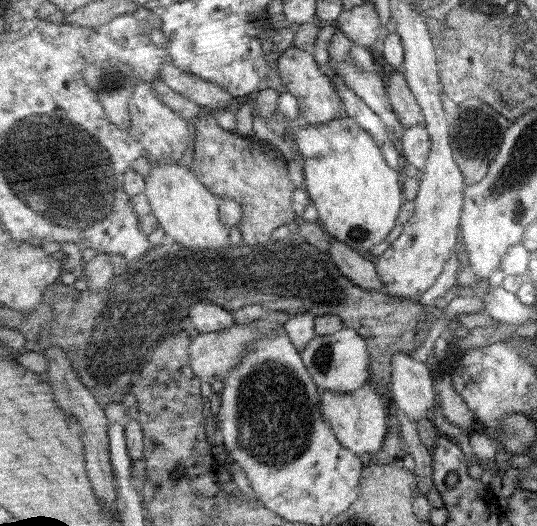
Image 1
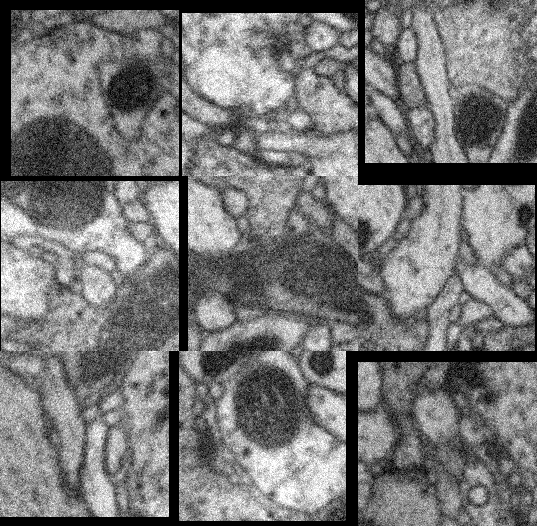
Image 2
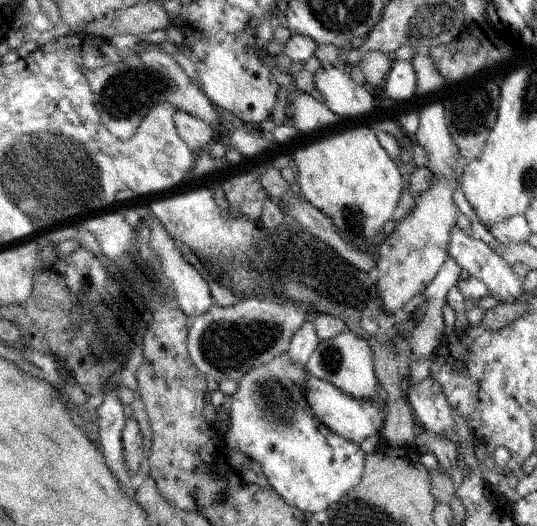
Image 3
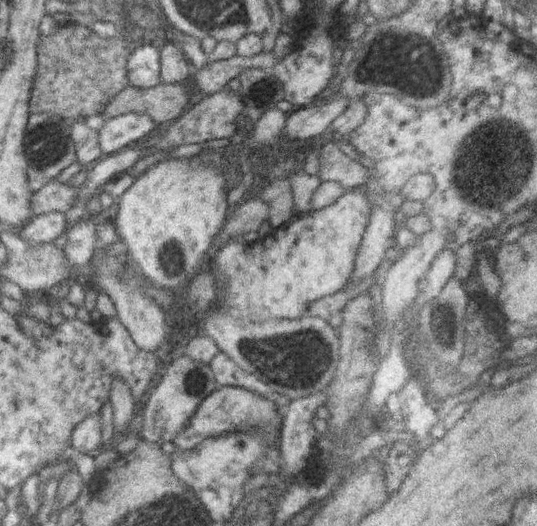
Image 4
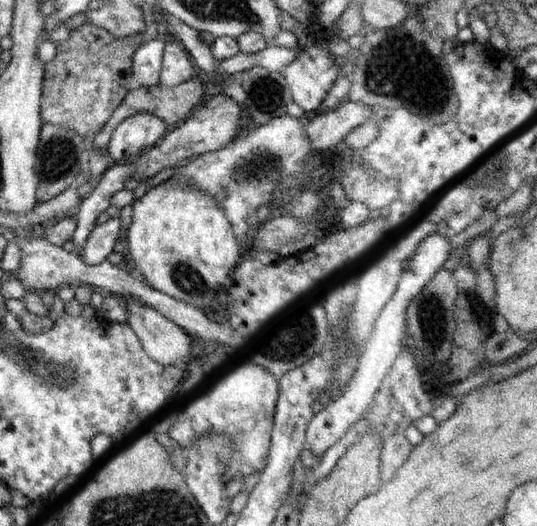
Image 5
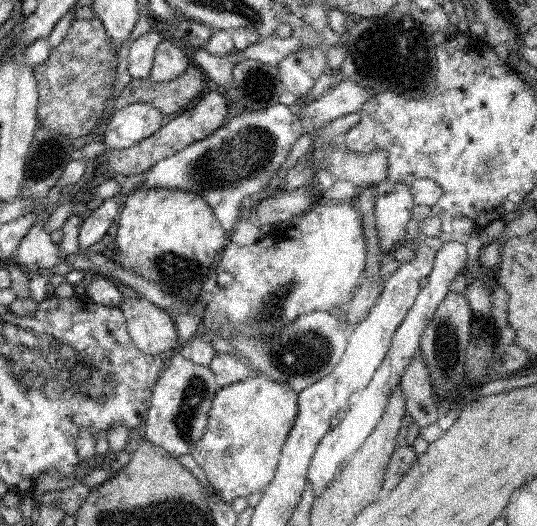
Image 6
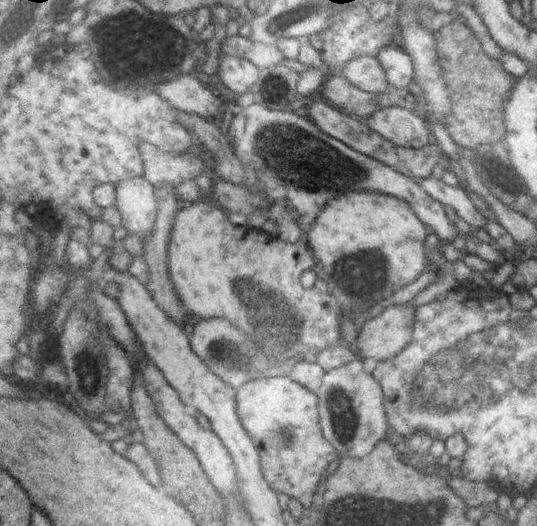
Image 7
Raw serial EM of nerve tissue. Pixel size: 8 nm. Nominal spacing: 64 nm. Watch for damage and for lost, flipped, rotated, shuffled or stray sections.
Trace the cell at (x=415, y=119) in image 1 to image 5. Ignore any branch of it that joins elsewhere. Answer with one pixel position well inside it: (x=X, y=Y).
(x=172, y=104)

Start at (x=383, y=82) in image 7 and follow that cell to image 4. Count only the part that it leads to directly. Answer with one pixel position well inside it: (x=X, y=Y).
(x=175, y=65)

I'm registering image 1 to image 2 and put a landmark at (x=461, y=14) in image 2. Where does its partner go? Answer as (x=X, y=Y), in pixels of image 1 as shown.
(x=462, y=28)

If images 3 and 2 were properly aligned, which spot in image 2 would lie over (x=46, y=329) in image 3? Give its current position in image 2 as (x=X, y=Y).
(x=58, y=350)

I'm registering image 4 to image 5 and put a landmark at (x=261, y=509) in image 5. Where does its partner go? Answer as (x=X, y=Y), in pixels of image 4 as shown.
(x=265, y=516)

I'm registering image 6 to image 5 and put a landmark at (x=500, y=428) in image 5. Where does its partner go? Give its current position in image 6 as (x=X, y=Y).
(x=505, y=434)

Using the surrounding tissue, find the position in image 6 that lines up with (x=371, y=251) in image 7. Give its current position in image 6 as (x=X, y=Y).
(x=165, y=255)

